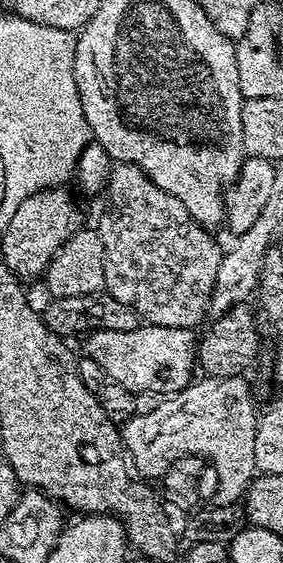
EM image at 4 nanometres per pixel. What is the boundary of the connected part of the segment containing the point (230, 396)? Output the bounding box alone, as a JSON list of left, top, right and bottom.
[123,375,258,505]

